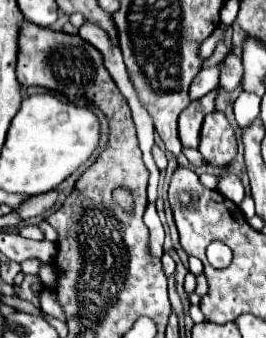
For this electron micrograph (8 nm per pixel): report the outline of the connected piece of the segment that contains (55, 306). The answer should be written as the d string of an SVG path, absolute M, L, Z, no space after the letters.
M42 290L42 294L40 294L40 308L46 312L46 314L50 314L50 316L54 316L59 320L65 322L65 316L62 308L60 308L60 304L54 300L54 294L52 294L52 290Z

